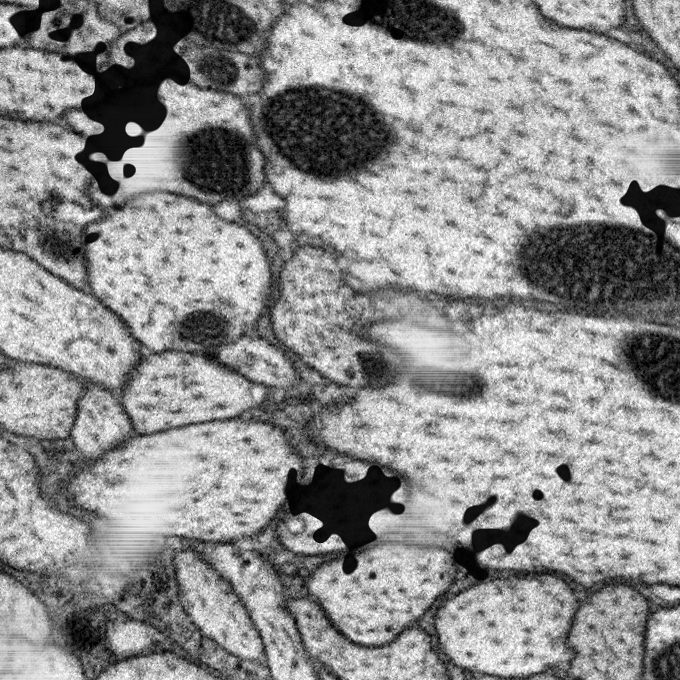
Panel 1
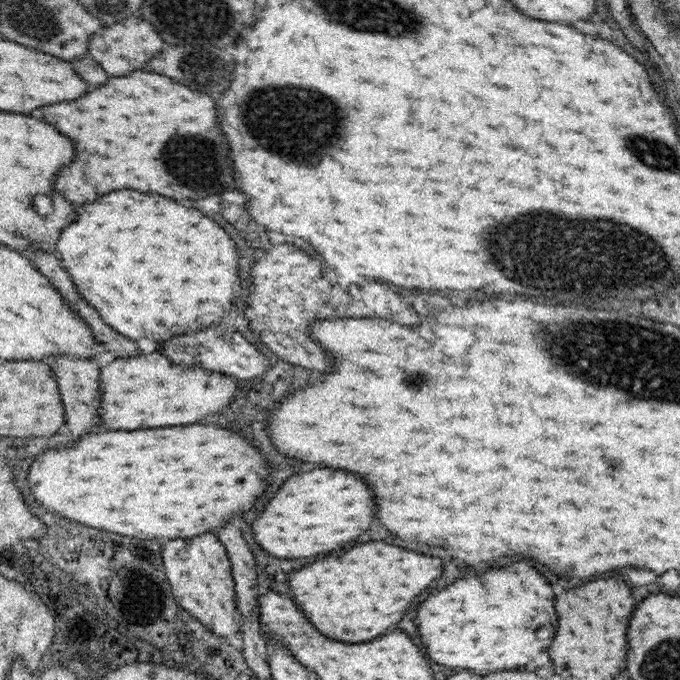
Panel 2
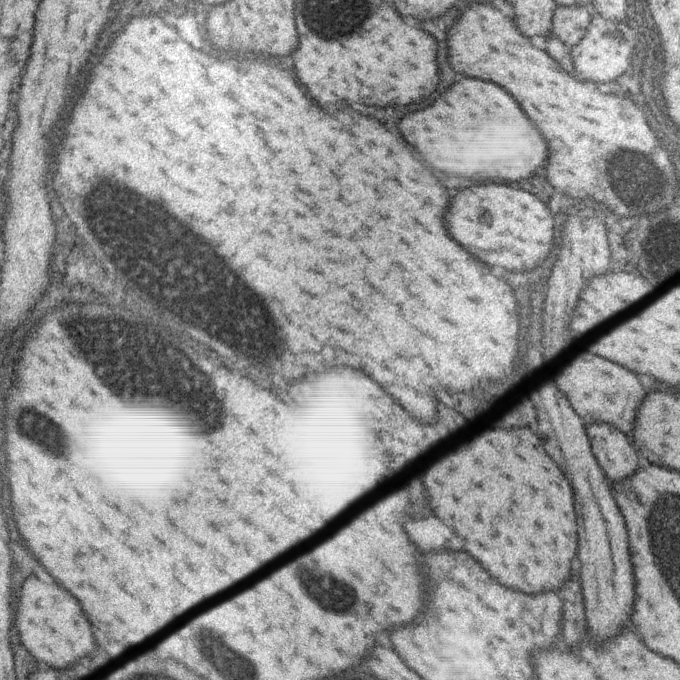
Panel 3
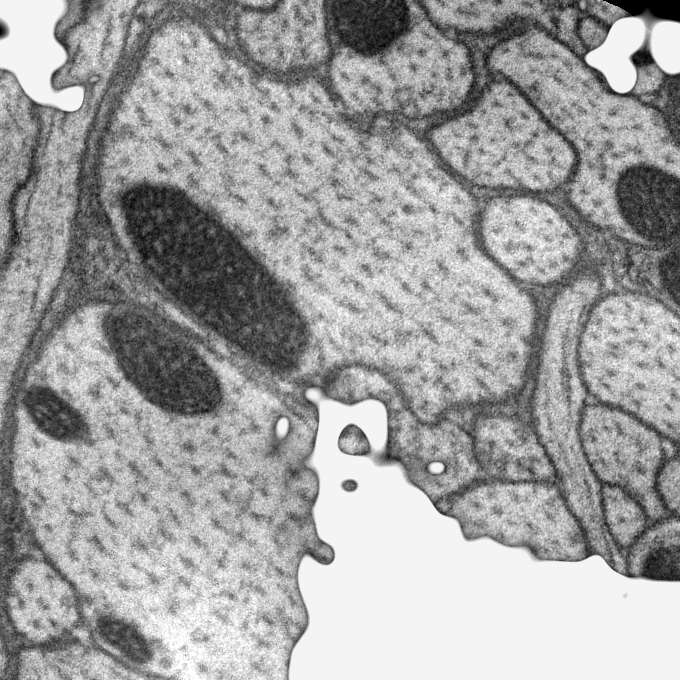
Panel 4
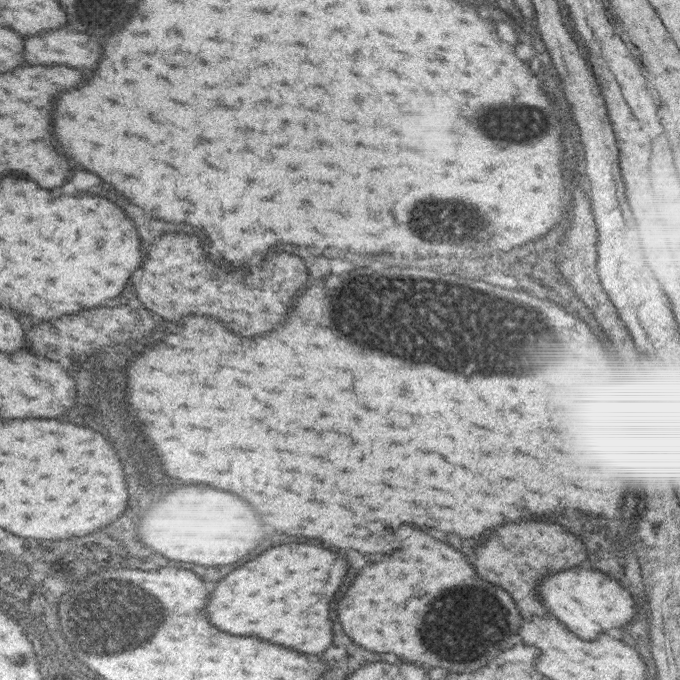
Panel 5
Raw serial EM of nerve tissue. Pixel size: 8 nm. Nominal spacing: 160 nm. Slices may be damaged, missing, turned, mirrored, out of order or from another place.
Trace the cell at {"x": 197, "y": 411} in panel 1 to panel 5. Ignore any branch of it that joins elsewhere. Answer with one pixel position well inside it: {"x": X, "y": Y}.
{"x": 12, "y": 384}

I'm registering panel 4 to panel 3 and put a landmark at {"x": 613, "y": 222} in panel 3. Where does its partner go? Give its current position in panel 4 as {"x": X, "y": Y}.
{"x": 615, "y": 233}

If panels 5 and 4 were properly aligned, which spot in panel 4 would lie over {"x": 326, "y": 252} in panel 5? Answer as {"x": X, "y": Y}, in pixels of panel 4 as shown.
{"x": 307, "y": 423}

